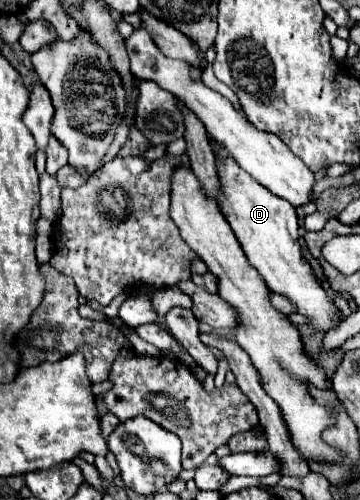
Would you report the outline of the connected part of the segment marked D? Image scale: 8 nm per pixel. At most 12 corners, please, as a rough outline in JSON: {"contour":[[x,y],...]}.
{"contour":[[234,159],[222,213],[268,289],[314,331],[344,317],[300,251],[296,207]]}

